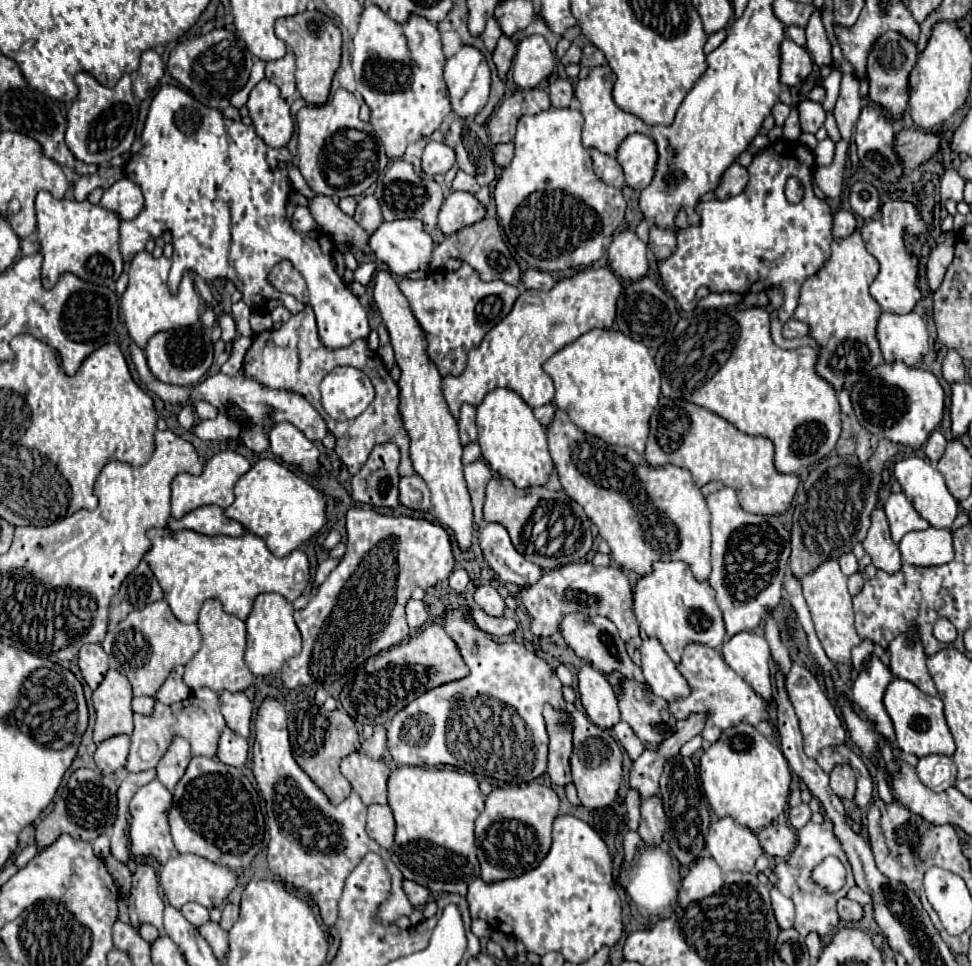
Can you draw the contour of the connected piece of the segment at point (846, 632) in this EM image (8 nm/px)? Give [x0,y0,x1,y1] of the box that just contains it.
[801,561,861,663]

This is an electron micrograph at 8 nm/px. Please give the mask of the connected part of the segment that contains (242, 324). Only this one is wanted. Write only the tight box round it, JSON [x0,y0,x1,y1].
[231,301,253,337]

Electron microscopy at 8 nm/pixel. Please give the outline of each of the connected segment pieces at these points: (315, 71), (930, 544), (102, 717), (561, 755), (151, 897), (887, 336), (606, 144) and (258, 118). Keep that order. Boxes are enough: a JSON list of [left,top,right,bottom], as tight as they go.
[[275,11,341,105],[901,527,953,567],[93,669,133,743],[545,705,573,787],[129,863,163,931],[877,311,929,367],[575,65,647,157],[247,79,293,147]]

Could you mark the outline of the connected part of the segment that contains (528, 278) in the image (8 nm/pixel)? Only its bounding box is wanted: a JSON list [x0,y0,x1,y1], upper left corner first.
[521,269,555,291]

